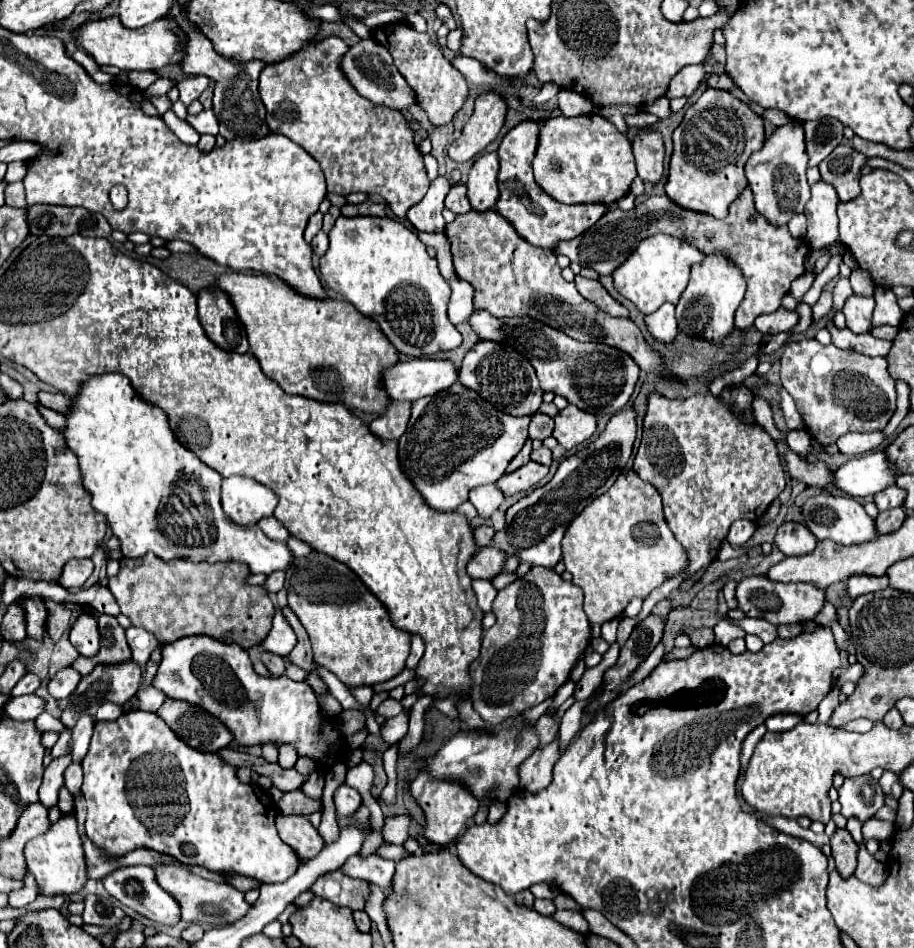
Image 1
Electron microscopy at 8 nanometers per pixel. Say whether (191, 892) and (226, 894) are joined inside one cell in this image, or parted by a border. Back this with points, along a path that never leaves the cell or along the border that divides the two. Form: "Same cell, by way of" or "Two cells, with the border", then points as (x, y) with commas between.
Same cell, by way of (209, 894)

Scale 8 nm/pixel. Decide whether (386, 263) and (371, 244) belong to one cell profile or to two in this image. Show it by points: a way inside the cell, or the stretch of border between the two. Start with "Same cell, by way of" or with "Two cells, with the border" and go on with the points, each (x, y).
Same cell, by way of (374, 262), (366, 255)

